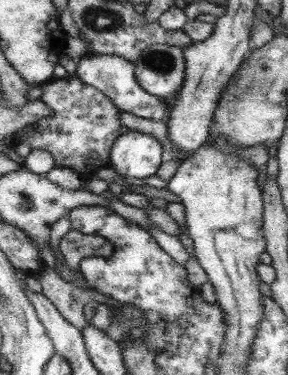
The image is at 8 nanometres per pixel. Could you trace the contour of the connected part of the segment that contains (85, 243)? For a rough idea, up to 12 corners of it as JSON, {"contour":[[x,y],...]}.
{"contour":[[69,229],[59,249],[69,270],[79,261],[105,258],[112,247],[102,237]]}

